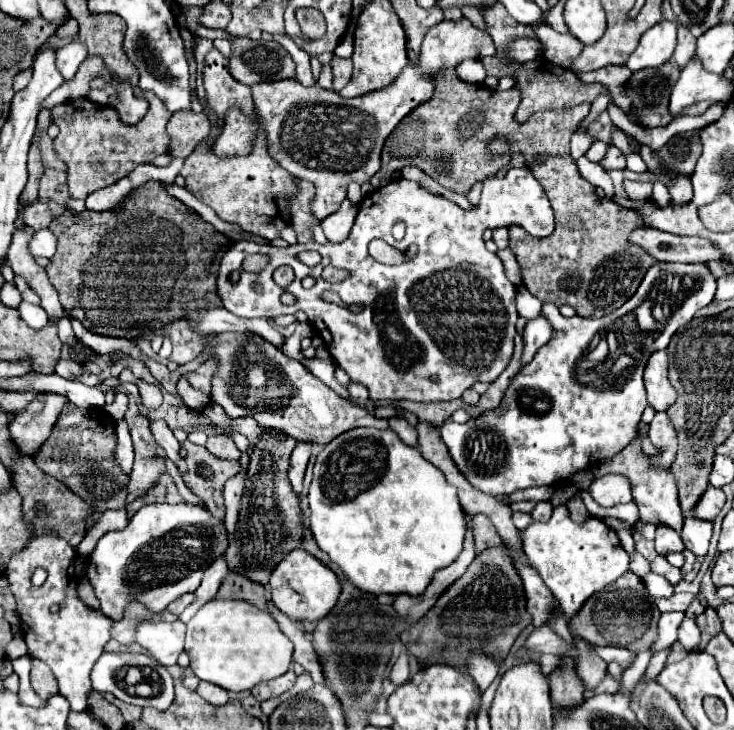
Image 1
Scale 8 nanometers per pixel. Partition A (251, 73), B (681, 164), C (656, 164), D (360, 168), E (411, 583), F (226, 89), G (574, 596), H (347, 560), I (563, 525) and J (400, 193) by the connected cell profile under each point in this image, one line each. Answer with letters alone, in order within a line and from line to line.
A
B C
D
E H
F
G I
J

